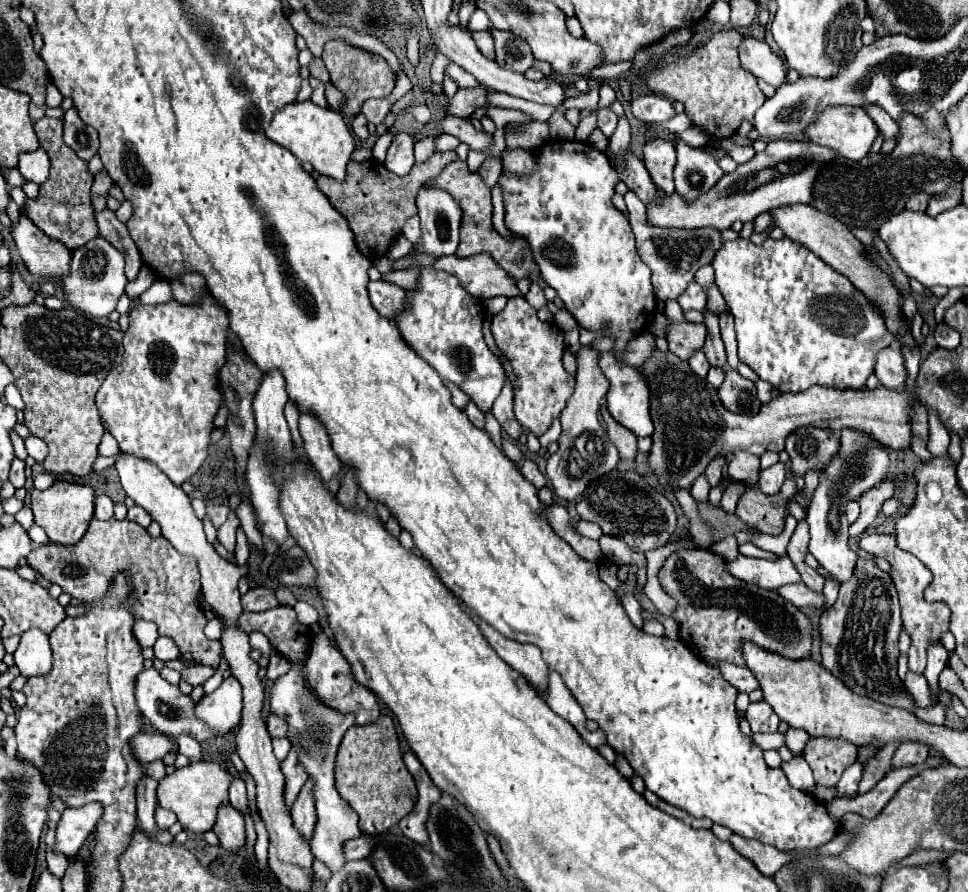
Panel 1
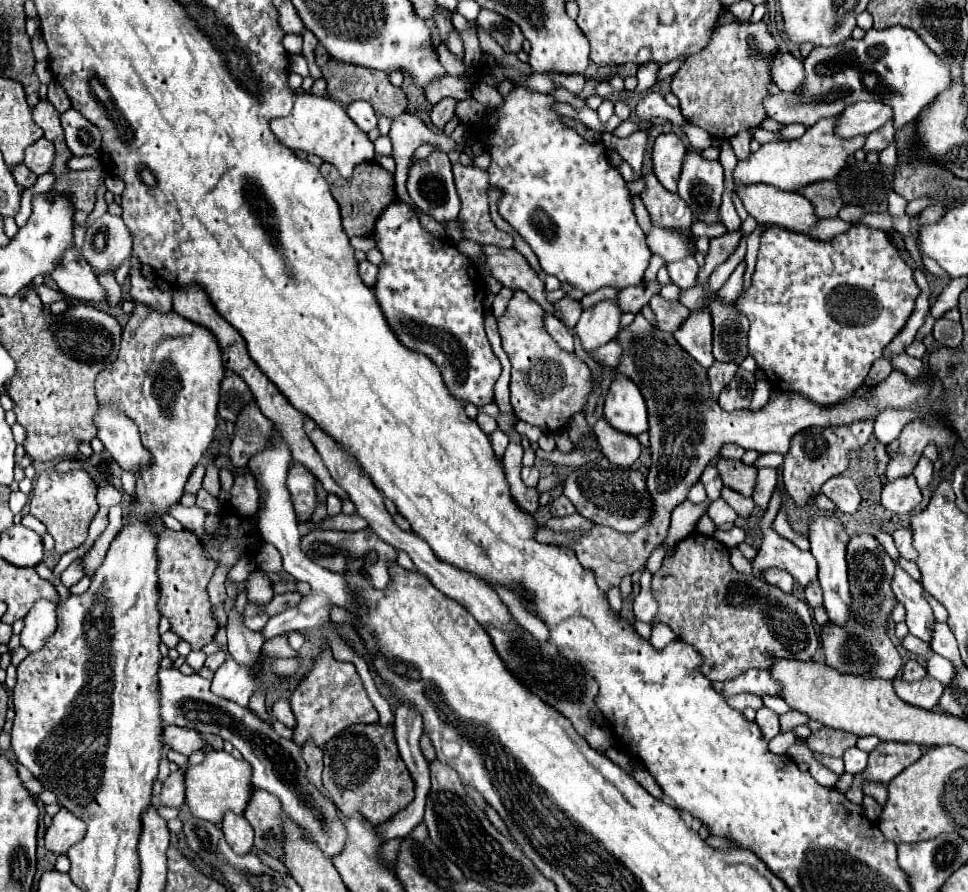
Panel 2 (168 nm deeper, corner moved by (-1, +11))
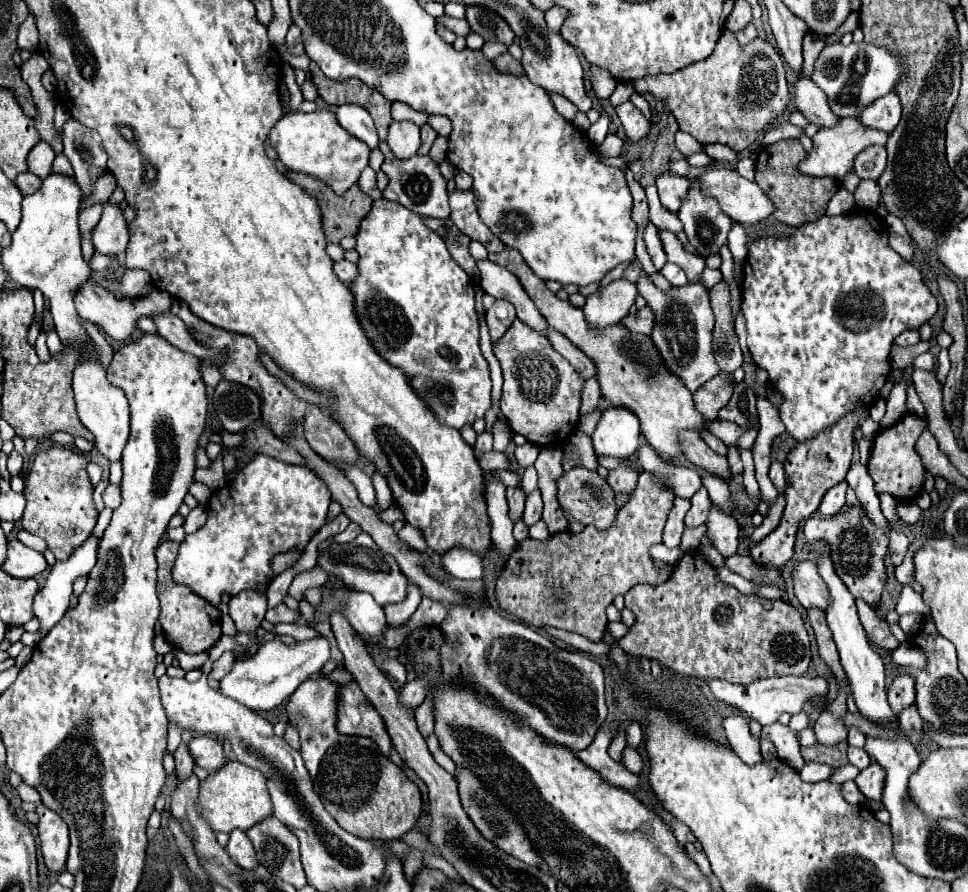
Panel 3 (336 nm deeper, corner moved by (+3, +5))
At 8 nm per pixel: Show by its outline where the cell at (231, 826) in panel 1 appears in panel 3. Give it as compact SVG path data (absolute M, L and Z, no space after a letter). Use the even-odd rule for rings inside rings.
M233 830L229 834L229 844L225 846L225 850L231 856L231 860L237 866L241 866L243 870L251 870L251 868L257 868L259 866L257 856L255 856L255 850L253 850L253 844L247 838L247 834L241 832L241 830Z

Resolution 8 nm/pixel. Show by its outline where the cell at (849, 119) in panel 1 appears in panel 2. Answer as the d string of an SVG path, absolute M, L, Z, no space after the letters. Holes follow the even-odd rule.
M855 102L845 106L845 110L837 116L835 134L839 138L869 136L891 118L893 112L889 106L881 106L881 102Z

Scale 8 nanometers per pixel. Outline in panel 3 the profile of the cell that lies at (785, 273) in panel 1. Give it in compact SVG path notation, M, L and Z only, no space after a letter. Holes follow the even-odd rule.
M853 210L843 216L823 216L815 222L803 224L803 226L795 228L795 232L791 236L765 236L765 238L757 238L755 242L749 244L749 254L747 254L747 260L743 262L743 294L741 294L741 312L743 312L745 328L747 328L747 346L751 350L755 364L769 372L771 386L775 390L783 392L785 402L779 410L779 416L781 416L781 422L785 424L787 432L797 442L815 438L819 432L837 424L837 420L841 420L845 414L849 414L857 406L873 404L875 398L879 396L879 390L885 386L885 382L891 374L889 350L893 346L893 340L905 330L921 328L937 312L937 300L931 294L931 290L927 288L927 284L923 282L919 268L915 268L913 264L903 260L895 250L891 250L891 246L887 244L887 238L889 238L889 230L881 216L877 216L871 210Z

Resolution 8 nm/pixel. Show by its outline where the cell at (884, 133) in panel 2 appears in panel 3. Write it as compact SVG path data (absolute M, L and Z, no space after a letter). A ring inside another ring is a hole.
M869 146L867 150L859 152L853 162L853 170L861 180L877 180L885 170L887 152L883 146Z

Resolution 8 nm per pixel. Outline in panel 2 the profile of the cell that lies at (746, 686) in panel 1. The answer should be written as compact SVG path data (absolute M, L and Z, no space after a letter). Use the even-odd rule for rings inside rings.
M751 668L733 680L714 681L713 686L716 690L721 690L725 696L733 696L739 692L751 692L751 694L763 696L763 694L779 694L781 690L779 684L769 676L769 672L759 668Z

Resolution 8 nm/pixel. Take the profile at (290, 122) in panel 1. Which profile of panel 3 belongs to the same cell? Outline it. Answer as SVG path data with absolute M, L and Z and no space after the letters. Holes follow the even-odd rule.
M315 110L311 114L289 112L271 128L269 140L279 154L279 160L289 170L323 180L337 196L347 192L359 180L363 168L369 164L369 146L349 136L349 132L337 124L331 110Z

